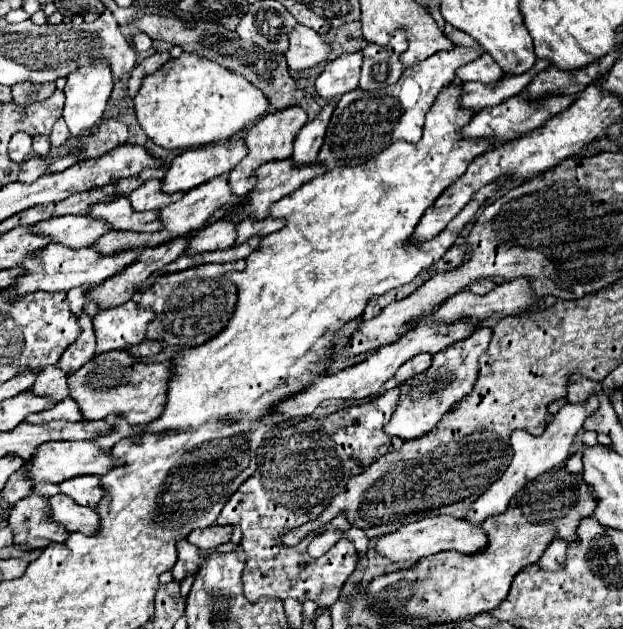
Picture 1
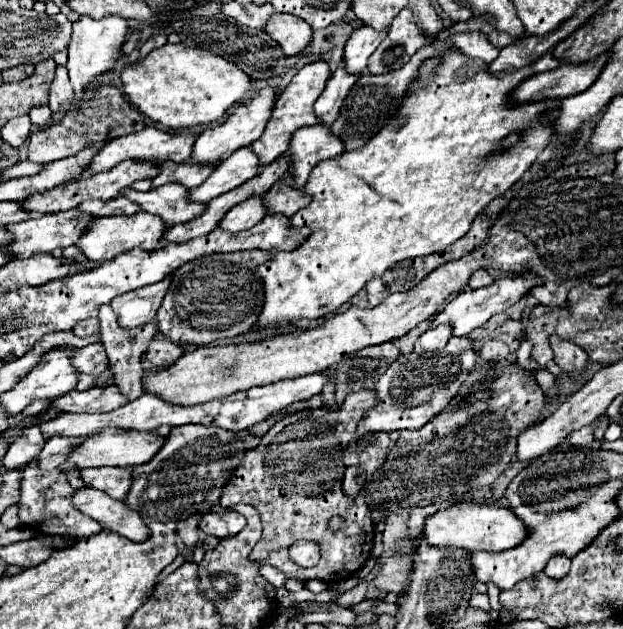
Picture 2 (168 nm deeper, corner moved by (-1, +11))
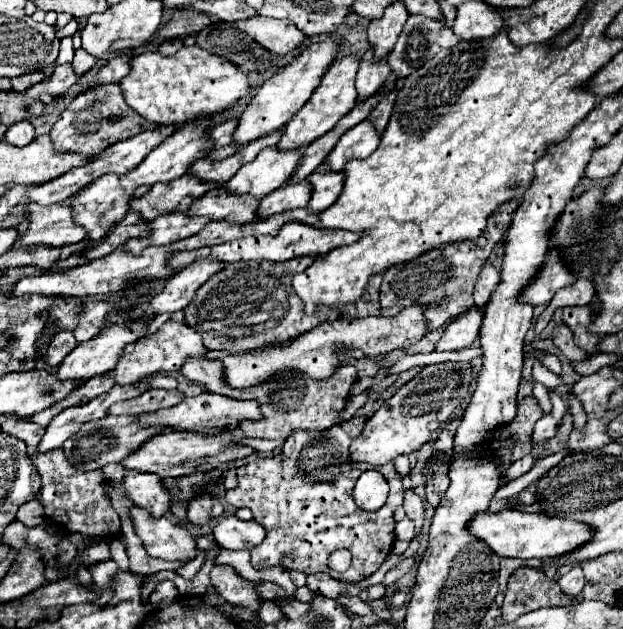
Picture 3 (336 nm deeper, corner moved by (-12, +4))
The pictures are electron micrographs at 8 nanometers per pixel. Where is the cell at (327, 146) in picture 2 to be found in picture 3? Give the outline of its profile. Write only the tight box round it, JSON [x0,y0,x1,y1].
[326,120,380,172]

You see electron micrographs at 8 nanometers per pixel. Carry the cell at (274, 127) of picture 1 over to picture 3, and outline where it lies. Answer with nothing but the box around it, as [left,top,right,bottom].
[276,56,358,152]

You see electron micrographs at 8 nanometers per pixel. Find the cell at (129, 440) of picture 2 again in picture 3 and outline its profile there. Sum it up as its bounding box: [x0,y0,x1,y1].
[120,432,254,478]

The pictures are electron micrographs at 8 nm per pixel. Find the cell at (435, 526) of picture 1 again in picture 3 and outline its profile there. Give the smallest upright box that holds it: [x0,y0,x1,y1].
[468,510,592,558]

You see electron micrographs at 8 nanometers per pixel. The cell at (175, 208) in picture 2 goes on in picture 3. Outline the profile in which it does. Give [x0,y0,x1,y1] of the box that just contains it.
[186,188,258,224]

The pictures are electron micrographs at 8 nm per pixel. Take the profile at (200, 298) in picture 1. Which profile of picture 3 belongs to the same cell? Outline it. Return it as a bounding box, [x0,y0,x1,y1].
[184,256,383,350]

